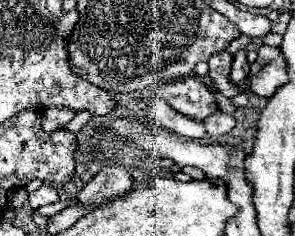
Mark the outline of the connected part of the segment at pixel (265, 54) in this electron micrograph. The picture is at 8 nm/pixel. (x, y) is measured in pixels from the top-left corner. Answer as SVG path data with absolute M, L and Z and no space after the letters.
M261 46L261 48L259 48L259 58L251 64L251 74L259 72L267 62L271 62L271 60L275 58L273 50L279 50L279 48L273 48L273 46Z

